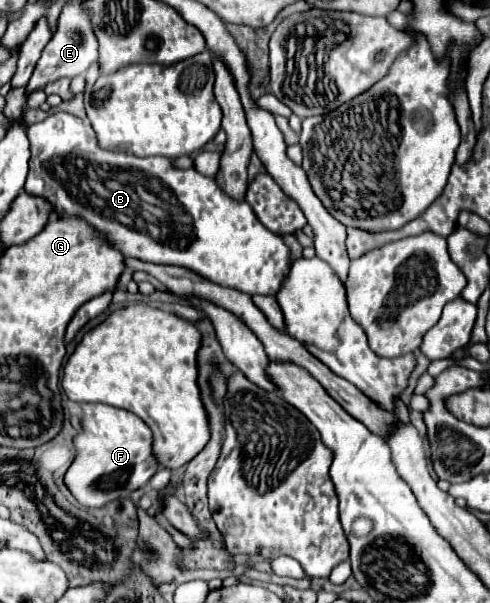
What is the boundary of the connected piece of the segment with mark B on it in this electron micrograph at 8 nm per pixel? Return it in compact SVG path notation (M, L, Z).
M51 113L45 121L37 123L37 125L31 125L31 129L27 129L27 135L29 135L29 141L31 141L31 161L29 161L29 177L27 177L27 183L25 183L25 191L31 193L31 195L39 195L39 197L45 197L47 201L51 201L55 205L55 213L57 215L77 215L77 217L83 217L87 223L91 223L97 231L105 233L105 237L109 239L111 245L115 245L121 253L125 253L125 257L135 257L135 259L141 259L141 261L149 261L149 263L163 263L163 265L179 265L179 267L187 267L195 273L199 273L201 277L213 281L217 279L215 283L217 285L227 285L231 289L237 289L237 291L243 291L247 295L277 295L277 291L281 289L283 285L283 279L287 277L289 273L289 267L291 267L291 253L289 253L289 247L283 245L283 237L281 235L275 235L271 233L265 225L261 225L261 221L257 219L257 215L253 213L251 205L247 205L245 201L237 201L233 197L229 197L215 181L214 177L207 177L207 175L201 175L199 171L195 169L177 169L171 165L171 161L167 157L135 157L131 153L123 153L123 151L107 151L107 149L101 149L99 143L97 143L97 137L95 137L95 131L91 127L89 121L83 121L75 115L69 115L69 113Z

